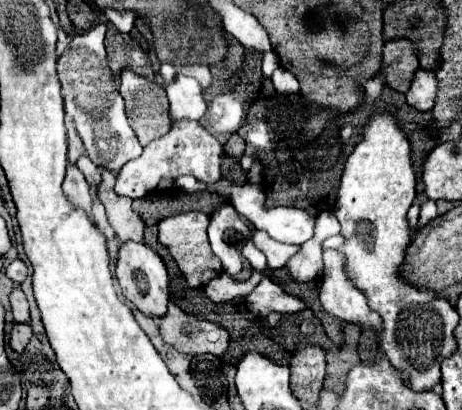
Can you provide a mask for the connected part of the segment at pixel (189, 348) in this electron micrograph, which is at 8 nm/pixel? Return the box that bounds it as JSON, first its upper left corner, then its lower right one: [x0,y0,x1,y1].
[159,303,229,357]

